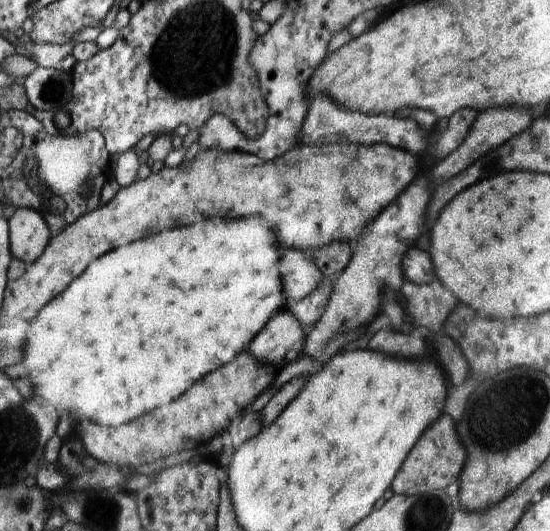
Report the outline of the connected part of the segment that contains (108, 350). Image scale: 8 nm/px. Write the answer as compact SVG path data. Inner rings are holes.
M209 217L203 223L193 223L187 227L175 227L167 231L159 231L155 235L149 235L141 241L133 241L129 245L117 247L115 251L107 253L95 259L87 265L87 271L73 279L63 291L63 295L55 297L49 305L43 307L43 311L31 323L28 331L27 353L25 353L25 366L29 369L27 379L35 387L37 399L43 403L53 405L53 409L59 413L71 413L75 417L85 417L89 421L97 421L101 425L119 427L155 407L167 405L179 395L183 395L195 381L205 377L207 373L215 371L217 365L229 363L239 351L246 349L251 340L267 325L267 321L286 308L288 299L283 295L283 289L279 287L279 243L275 239L275 233L271 231L269 221L261 217L239 217L239 219L221 219L221 217Z

